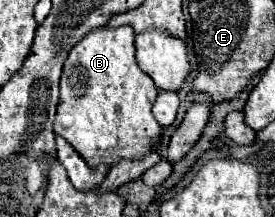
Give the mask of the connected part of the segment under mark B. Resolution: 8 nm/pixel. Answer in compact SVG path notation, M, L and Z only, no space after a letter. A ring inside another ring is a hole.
M131 25L97 27L73 45L63 65L55 133L65 137L91 167L99 161L111 167L121 159L143 157L163 129L151 113L157 87L139 69L133 39Z

